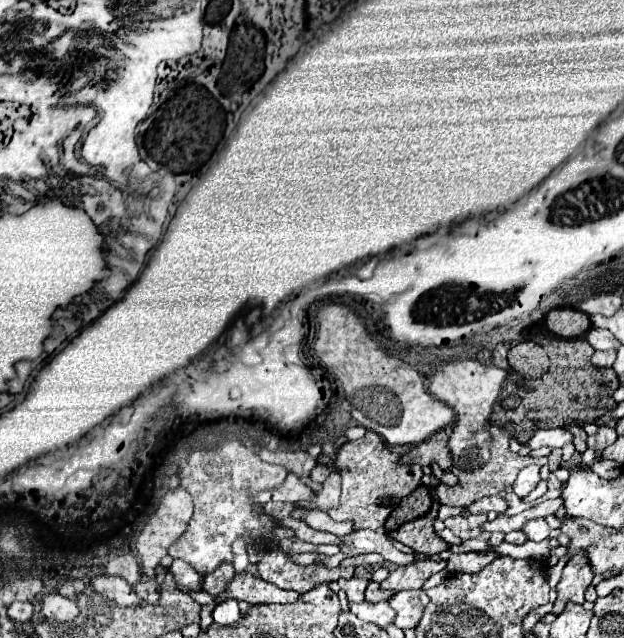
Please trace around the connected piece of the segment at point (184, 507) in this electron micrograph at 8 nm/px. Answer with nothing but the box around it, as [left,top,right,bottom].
[137,487,193,577]

